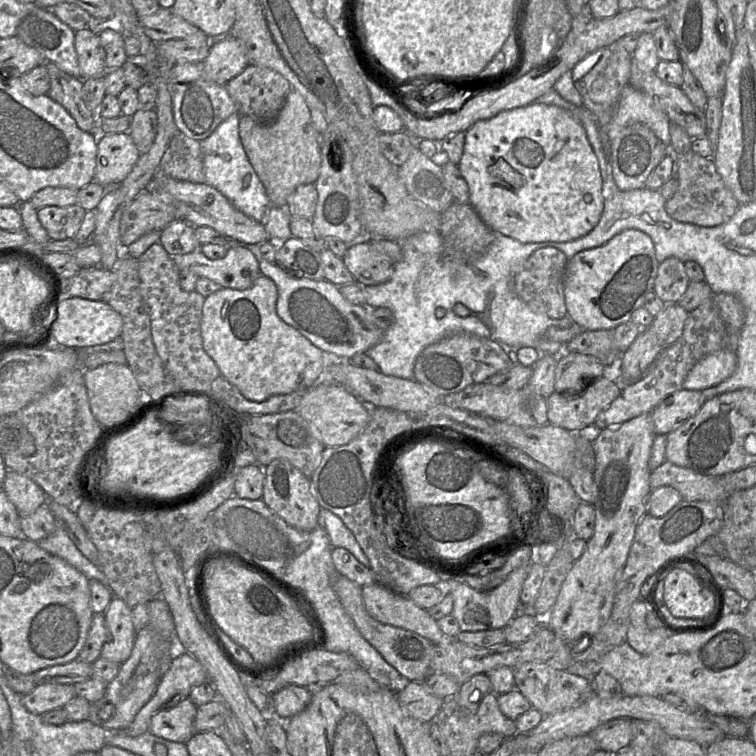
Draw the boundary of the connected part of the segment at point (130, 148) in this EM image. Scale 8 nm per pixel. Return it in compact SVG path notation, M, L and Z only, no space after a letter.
M129 132L98 136L94 181L101 186L121 183L141 154Z

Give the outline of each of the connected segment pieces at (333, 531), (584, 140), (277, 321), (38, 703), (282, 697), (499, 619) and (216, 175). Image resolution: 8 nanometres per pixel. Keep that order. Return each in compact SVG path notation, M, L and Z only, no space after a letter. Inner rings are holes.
M320 509L318 526L327 533L332 547L345 548L364 566L369 567L369 560L362 551L352 532L343 521L327 509Z
M533 102L527 106L502 111L491 119L480 120L465 132L463 154L458 168L469 187L469 204L493 233L500 233L522 243L567 242L589 233L599 222L606 198L599 162L582 124L565 109Z
M261 275L250 288L221 288L205 298L200 324L203 348L215 362L221 376L236 386L250 401L264 401L275 395L307 390L318 383L327 364L327 355L298 330L286 324L276 312L275 283Z
M40 684L31 693L22 696L22 702L30 712L43 715L51 710L64 708L76 696L74 685Z
M288 685L270 696L271 710L276 716L291 718L308 706L311 697L312 689Z
M525 563L512 571L503 583L488 590L478 591L466 583L458 582L450 591L453 597L452 615L457 619L460 631L482 631L503 628L521 611L520 593L529 573L531 563Z
M239 112L230 115L209 137L200 141L205 183L219 190L236 209L261 222L272 205L242 146L239 137L240 117ZM224 155L231 156L230 161L225 161Z

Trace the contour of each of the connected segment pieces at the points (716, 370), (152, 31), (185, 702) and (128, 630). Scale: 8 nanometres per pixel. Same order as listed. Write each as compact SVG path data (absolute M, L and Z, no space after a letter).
M723 349L699 360L683 382L683 389L700 390L718 385L736 370L735 352Z
M160 7L155 13L139 16L144 33L156 44L167 40L185 39L201 31L170 8Z
M185 698L177 705L156 713L150 720L148 732L165 740L185 744L196 733L193 725L196 713L197 706L189 698Z
M114 596L104 612L106 639L101 656L111 662L123 664L131 655L136 630L132 621L132 608Z

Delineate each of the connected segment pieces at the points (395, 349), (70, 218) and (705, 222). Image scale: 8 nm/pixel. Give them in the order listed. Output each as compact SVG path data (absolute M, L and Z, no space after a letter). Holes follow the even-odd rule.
M438 231L418 232L400 241L402 258L395 264L392 277L385 283L363 287L366 304L370 307L388 308L393 313L392 324L383 331L381 340L367 350L377 364L379 371L385 375L399 377L406 380L414 380L414 364L421 352L431 344L434 344L452 334L470 333L476 336L491 338L491 331L479 315L487 309L488 304L494 298L488 294L486 300L481 298L483 292L492 291L492 279L480 276L479 269L472 269L466 260L460 257L442 255L442 238ZM456 304L463 304L469 315L460 317L454 312Z
M78 204L67 207L45 206L37 211L38 219L46 229L50 240L74 238L85 213L85 209Z
M689 150L675 155L678 165L678 188L674 195L666 200L665 210L676 221L703 227L715 227L727 222L738 210L740 204L726 187L716 170L712 158L705 158Z

